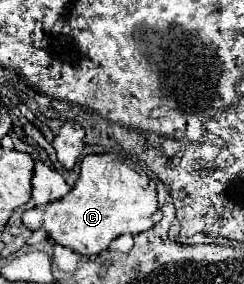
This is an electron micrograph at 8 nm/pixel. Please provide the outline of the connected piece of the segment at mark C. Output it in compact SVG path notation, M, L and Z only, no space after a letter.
M91 154L81 162L81 174L71 192L59 202L51 202L45 208L35 206L23 214L23 224L29 230L45 230L47 238L55 244L67 246L81 256L95 256L111 244L121 234L141 234L153 226L153 212L157 210L157 192L155 182L143 172L127 166L121 160L113 160L109 154Z

